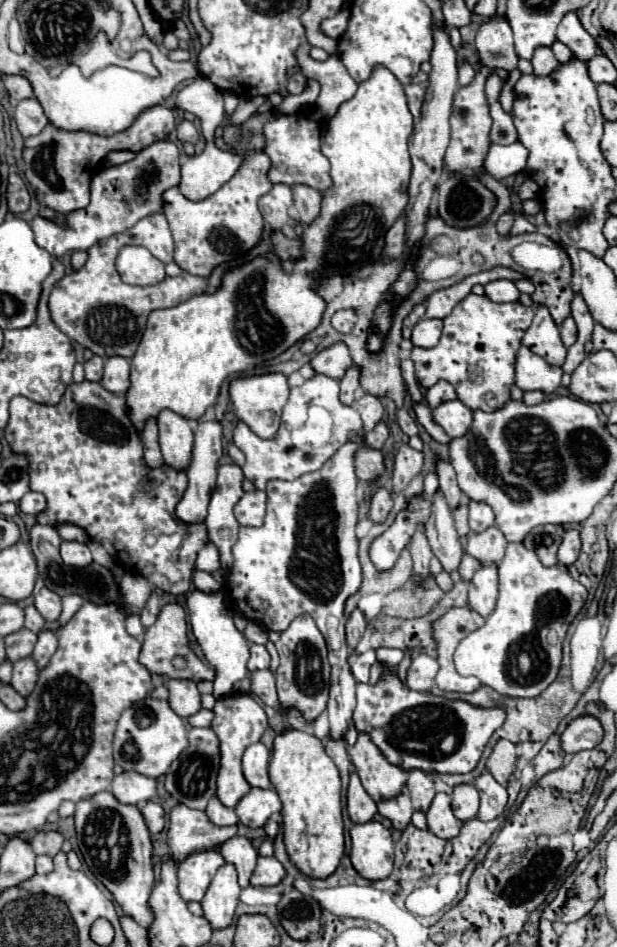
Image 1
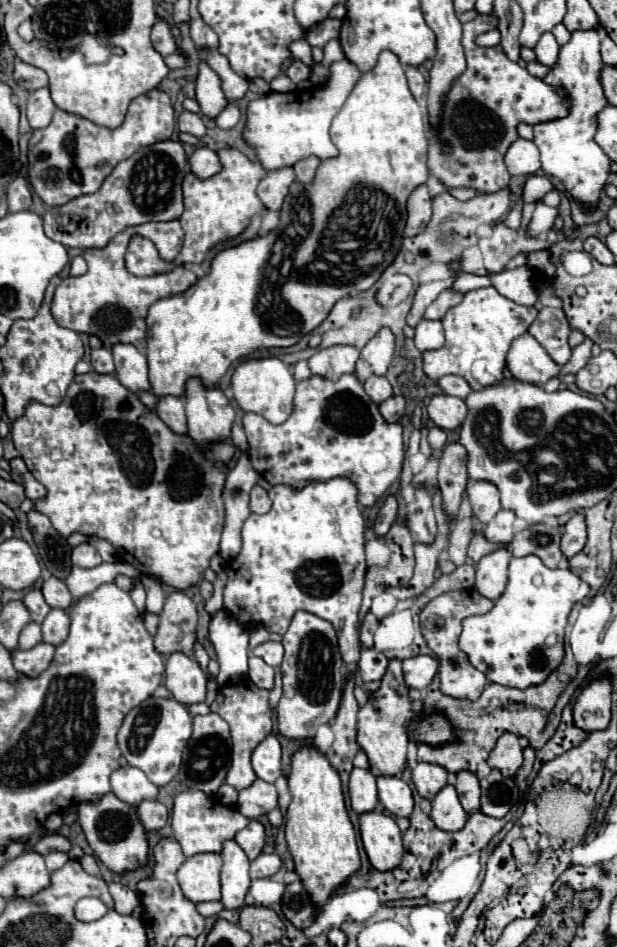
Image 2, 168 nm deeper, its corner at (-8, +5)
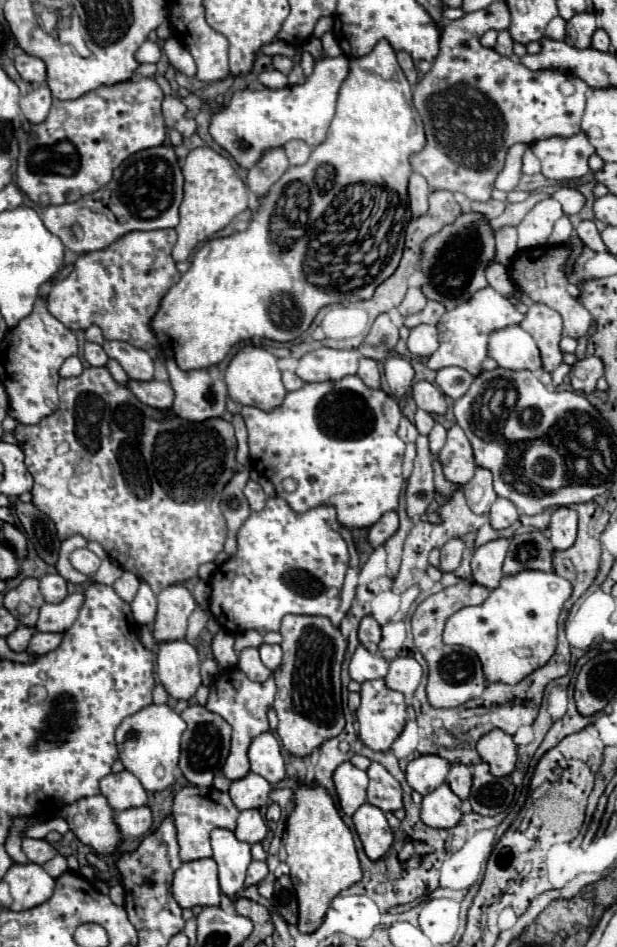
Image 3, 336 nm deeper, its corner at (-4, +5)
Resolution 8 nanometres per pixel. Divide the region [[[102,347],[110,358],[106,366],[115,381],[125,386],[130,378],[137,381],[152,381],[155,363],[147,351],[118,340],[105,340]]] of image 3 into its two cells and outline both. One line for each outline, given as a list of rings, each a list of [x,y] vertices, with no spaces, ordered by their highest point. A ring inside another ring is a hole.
[[[107,341],[102,344],[107,356],[116,359],[131,379],[137,381],[152,381],[155,371],[154,360],[144,349],[138,349],[125,341]]]
[[[108,359],[106,366],[115,381],[121,383],[121,385],[127,385],[130,377],[125,373],[123,367],[121,367],[121,364],[119,364],[116,359]]]

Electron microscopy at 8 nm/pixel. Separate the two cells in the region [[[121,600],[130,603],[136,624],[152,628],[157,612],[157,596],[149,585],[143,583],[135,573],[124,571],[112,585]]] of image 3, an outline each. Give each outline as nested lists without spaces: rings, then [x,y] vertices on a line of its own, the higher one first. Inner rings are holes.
[[[124,571],[121,577],[117,578],[117,581],[113,583],[112,588],[121,597],[121,600],[131,604],[137,594],[137,590],[139,590],[139,586],[141,586],[141,582],[135,573]]]
[[[141,582],[141,586],[139,586],[139,590],[137,590],[137,594],[130,604],[136,624],[152,628],[157,612],[157,604],[157,596],[153,593],[151,587]]]

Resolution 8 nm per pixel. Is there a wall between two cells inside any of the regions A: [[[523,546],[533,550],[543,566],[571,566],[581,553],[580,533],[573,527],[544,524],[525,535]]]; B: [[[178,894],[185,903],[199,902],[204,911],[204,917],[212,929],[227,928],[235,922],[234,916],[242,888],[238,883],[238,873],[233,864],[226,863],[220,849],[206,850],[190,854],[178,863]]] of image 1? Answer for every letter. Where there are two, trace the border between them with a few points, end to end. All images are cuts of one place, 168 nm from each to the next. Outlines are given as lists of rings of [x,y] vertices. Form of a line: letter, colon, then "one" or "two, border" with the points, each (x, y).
A: two, border (565, 527), (560, 544), (556, 549), (558, 564)
B: two, border (225, 862), (212, 876), (201, 902)

